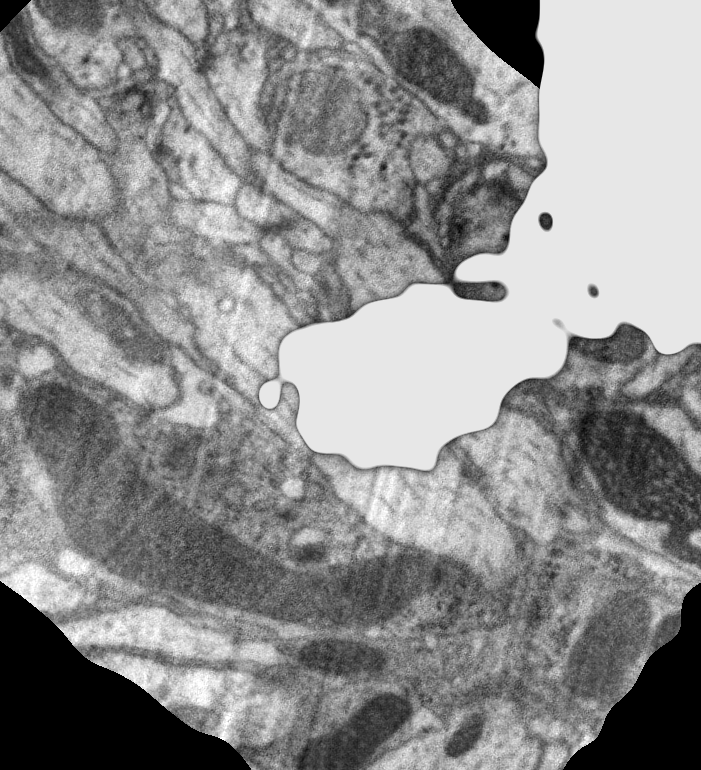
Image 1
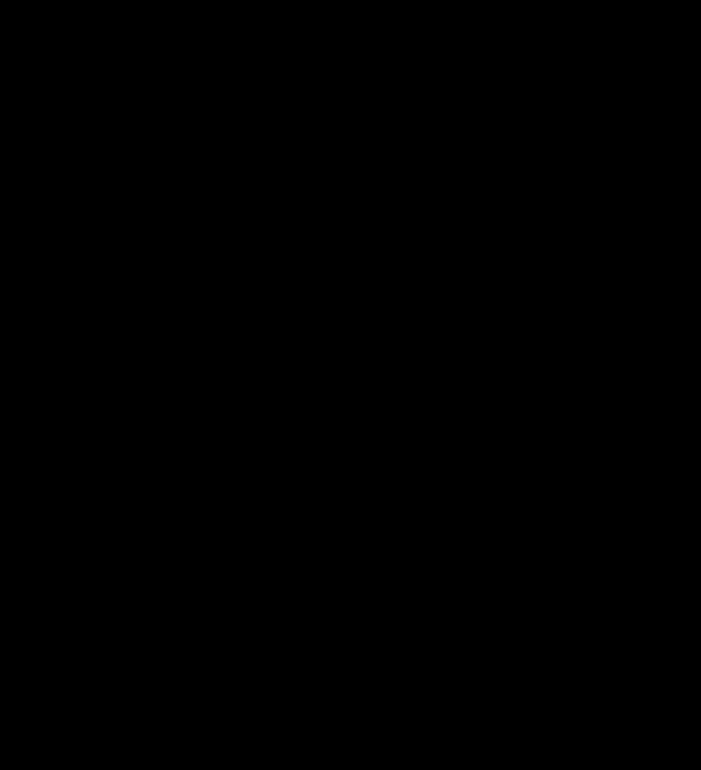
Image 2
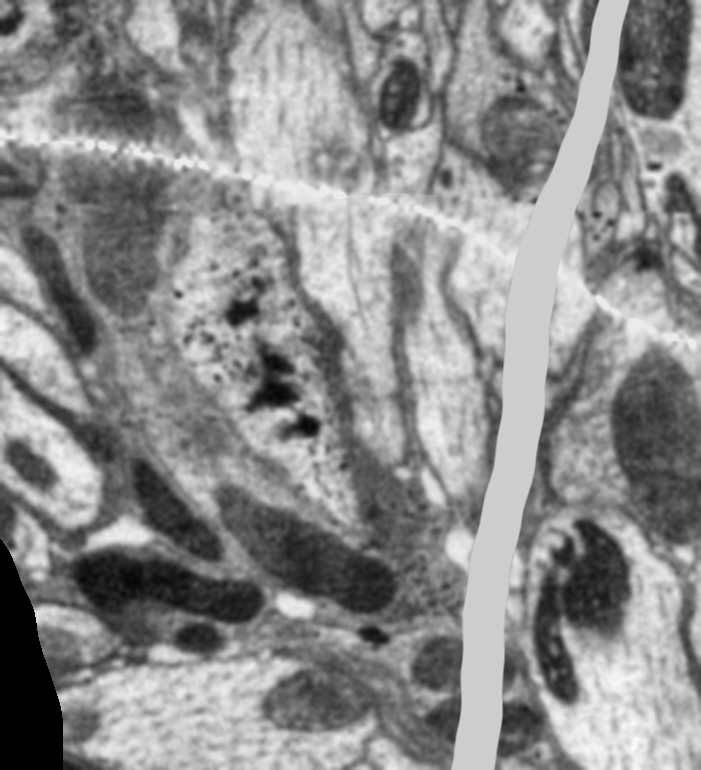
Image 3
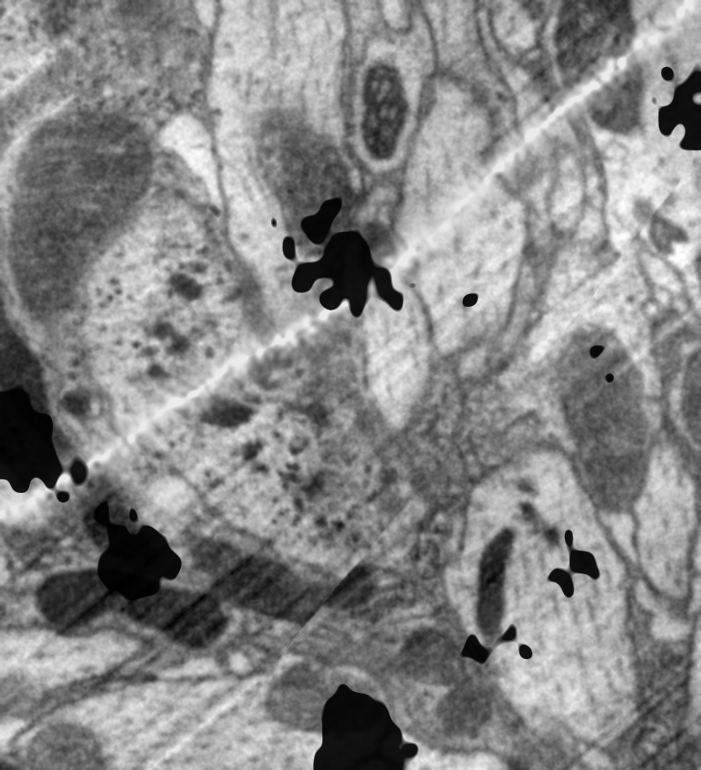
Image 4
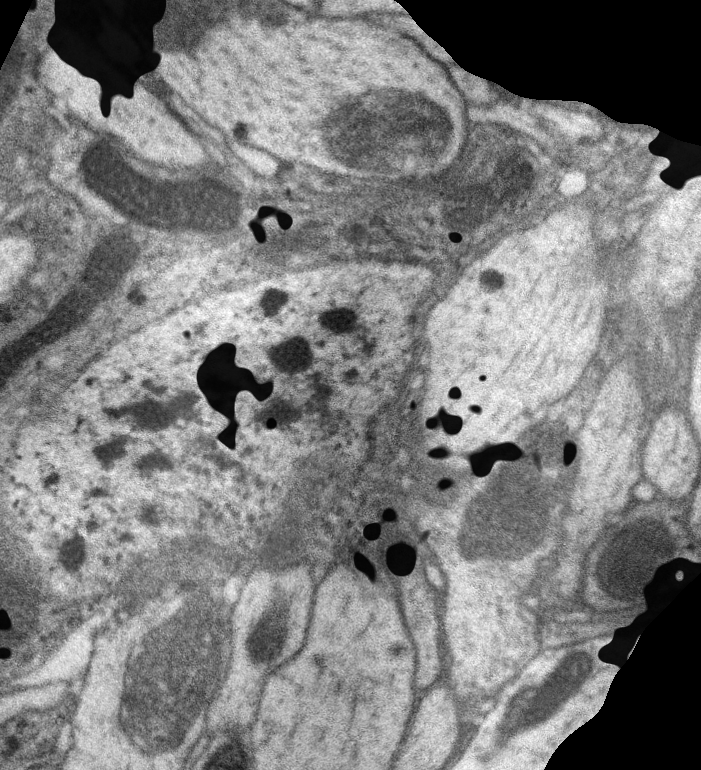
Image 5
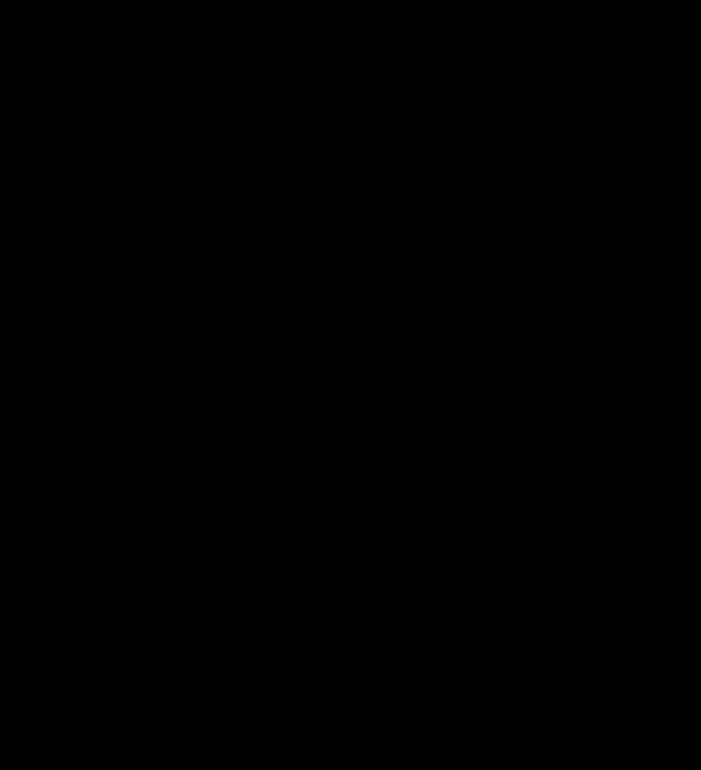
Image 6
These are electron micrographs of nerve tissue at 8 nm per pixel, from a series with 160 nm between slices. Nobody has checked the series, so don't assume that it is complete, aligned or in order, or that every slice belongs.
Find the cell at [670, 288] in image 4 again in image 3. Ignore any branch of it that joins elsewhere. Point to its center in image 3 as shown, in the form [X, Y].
[687, 278]

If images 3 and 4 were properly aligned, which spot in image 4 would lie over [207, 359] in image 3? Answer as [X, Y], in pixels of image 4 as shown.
[141, 396]

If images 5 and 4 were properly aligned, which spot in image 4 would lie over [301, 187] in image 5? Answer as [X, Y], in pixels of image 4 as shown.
[267, 649]

